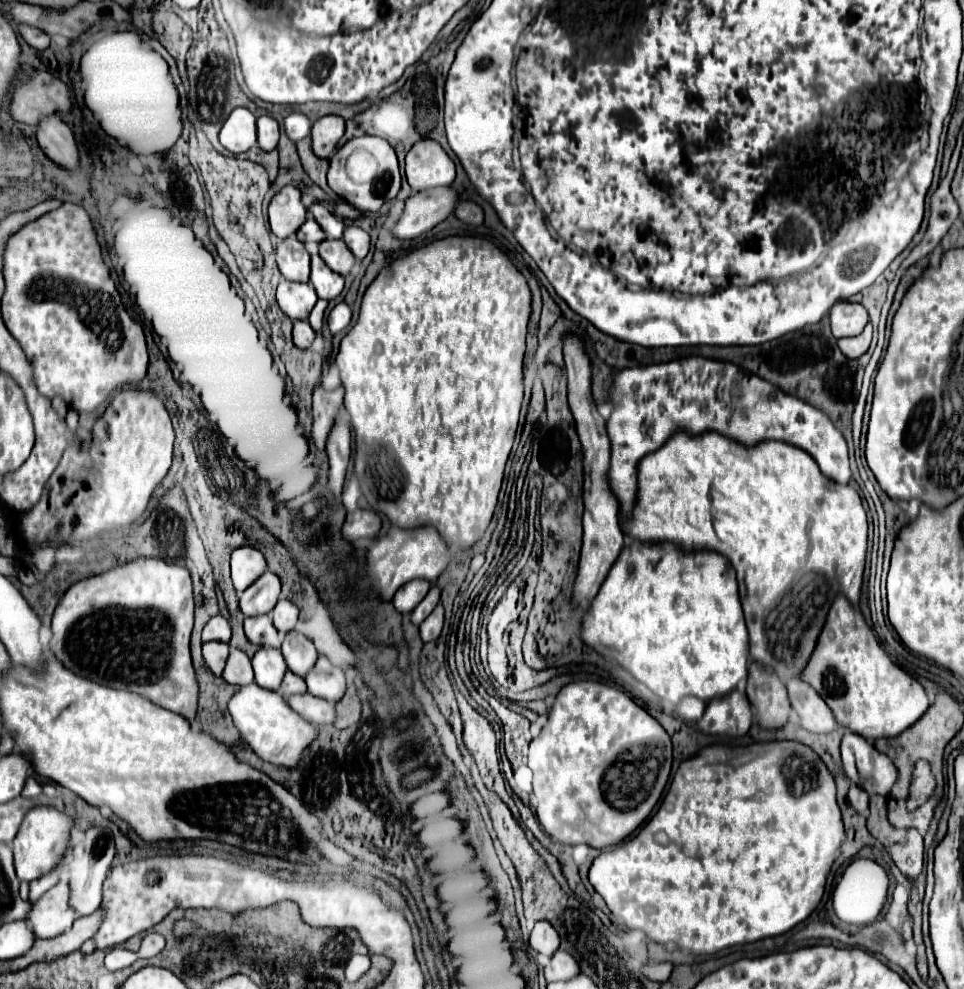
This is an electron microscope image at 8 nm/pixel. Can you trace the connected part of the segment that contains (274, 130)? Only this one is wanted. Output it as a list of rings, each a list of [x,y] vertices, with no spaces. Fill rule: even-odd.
[[[260,116],[256,126],[258,126],[258,146],[262,150],[274,150],[278,146],[278,122],[270,116]]]

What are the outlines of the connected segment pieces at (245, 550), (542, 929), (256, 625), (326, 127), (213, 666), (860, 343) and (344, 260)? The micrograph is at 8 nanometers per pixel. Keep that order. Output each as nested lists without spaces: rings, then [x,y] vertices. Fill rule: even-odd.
[[[242,546],[232,552],[230,566],[232,566],[234,588],[236,588],[238,596],[242,596],[242,592],[266,570],[266,560],[264,560],[262,552],[258,552],[256,548]]]
[[[536,922],[534,924],[534,930],[530,934],[530,946],[540,952],[540,954],[546,954],[546,956],[552,956],[558,946],[560,946],[560,938],[558,938],[558,932],[554,930],[554,926],[550,922]]]
[[[270,614],[246,618],[244,620],[244,632],[252,644],[258,644],[264,648],[280,648],[280,644],[282,644],[282,636],[274,628]]]
[[[324,116],[312,126],[312,150],[318,158],[328,160],[344,136],[344,118]]]
[[[206,642],[202,646],[202,656],[206,666],[212,670],[214,676],[220,676],[228,658],[228,644],[224,642]]]
[[[868,322],[868,326],[864,328],[862,334],[858,334],[854,338],[840,338],[838,340],[838,348],[848,358],[860,358],[868,350],[870,342],[872,342],[872,324]]]
[[[322,240],[318,250],[326,266],[330,266],[330,270],[342,276],[346,276],[354,266],[354,254],[348,250],[348,246],[342,240]]]

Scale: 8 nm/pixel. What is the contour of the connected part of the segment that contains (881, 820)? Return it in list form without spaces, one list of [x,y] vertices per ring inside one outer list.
[[[870,798],[870,816],[868,816],[870,834],[882,842],[894,864],[908,878],[918,878],[924,866],[924,840],[918,830],[898,830],[886,818],[886,798]]]

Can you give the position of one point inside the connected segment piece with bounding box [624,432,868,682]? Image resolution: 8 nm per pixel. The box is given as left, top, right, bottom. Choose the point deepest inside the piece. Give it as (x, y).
(768, 509)

